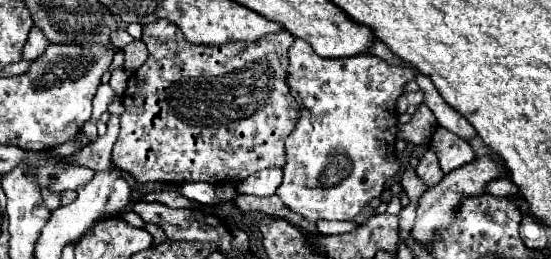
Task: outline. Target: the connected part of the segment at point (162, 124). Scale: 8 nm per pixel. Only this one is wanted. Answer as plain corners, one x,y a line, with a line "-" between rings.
155,21
143,27
141,41
149,49
147,61
129,77
123,93
125,111
121,119
121,133
113,147
113,163
129,171
139,183
173,181
173,183
227,183
245,179
267,167
285,167
285,137
293,131
301,115
299,103
289,89
289,49
293,35
281,29
255,43
227,43
227,45
189,45
171,21

